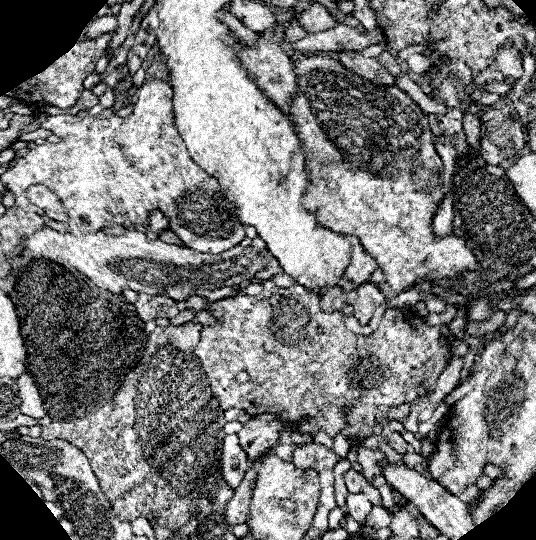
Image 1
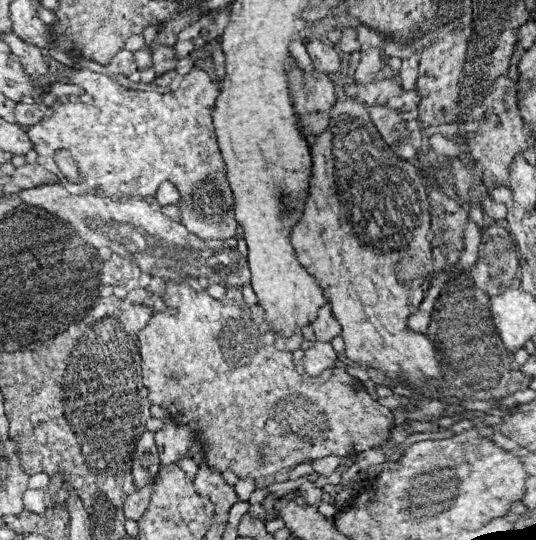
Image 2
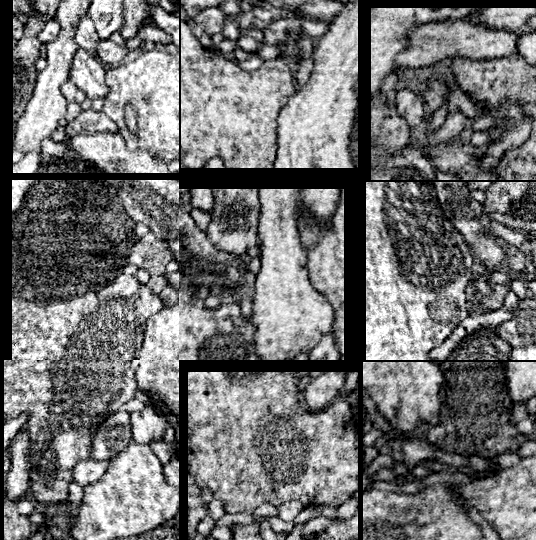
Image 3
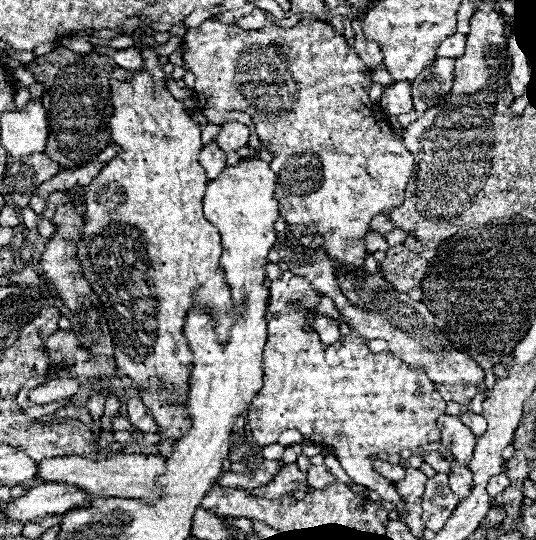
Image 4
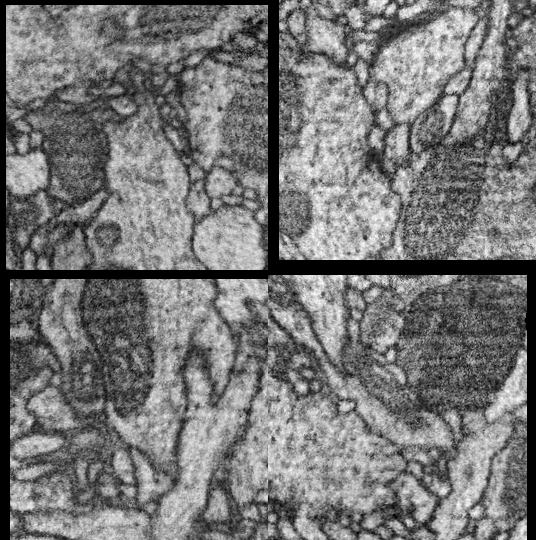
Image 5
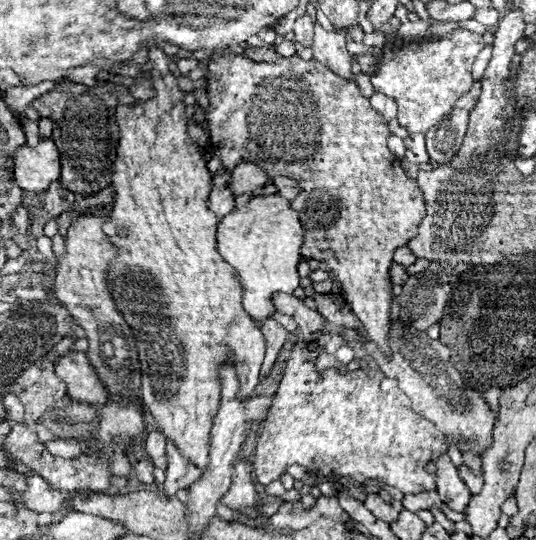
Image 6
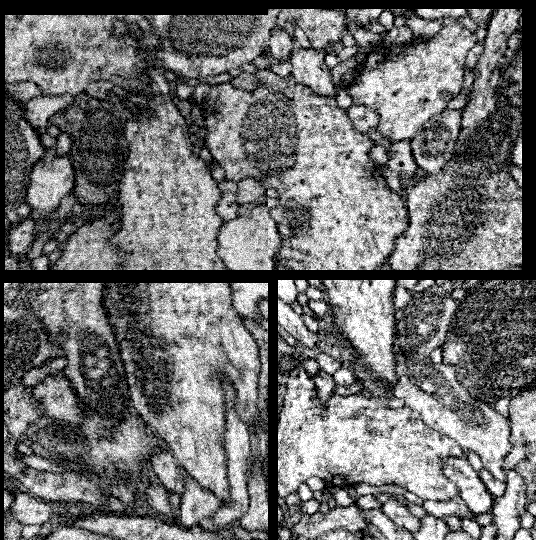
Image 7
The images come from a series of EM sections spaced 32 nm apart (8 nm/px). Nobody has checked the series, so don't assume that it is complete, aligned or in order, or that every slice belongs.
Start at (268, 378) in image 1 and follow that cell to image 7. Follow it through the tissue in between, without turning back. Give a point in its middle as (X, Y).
(278, 134)

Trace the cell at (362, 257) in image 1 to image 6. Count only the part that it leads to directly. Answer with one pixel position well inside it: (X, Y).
(221, 202)

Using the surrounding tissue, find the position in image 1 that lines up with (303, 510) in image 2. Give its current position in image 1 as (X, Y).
(395, 463)

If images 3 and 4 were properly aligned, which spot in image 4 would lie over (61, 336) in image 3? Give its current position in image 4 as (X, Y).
(496, 187)

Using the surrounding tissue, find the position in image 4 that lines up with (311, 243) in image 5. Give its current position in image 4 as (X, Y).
(321, 202)

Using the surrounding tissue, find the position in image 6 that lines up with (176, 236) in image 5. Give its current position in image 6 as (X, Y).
(199, 240)

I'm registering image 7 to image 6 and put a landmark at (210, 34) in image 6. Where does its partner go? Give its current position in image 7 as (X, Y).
(203, 64)

